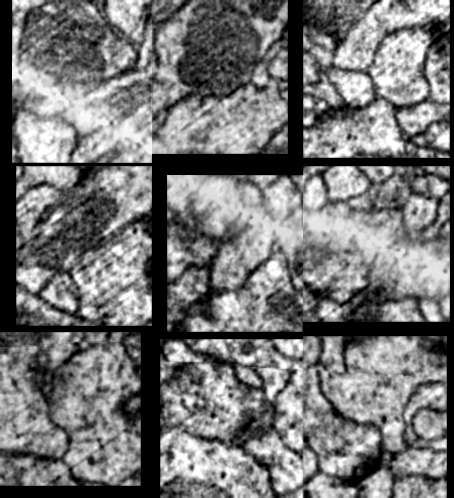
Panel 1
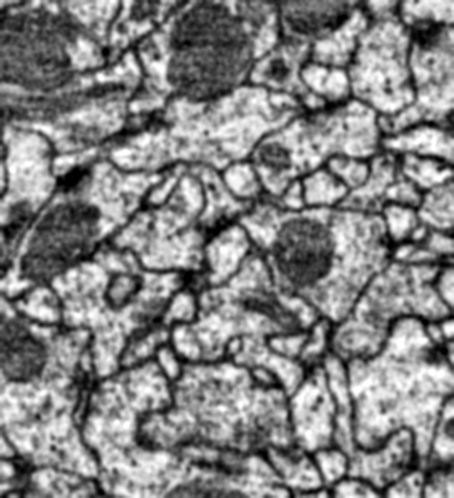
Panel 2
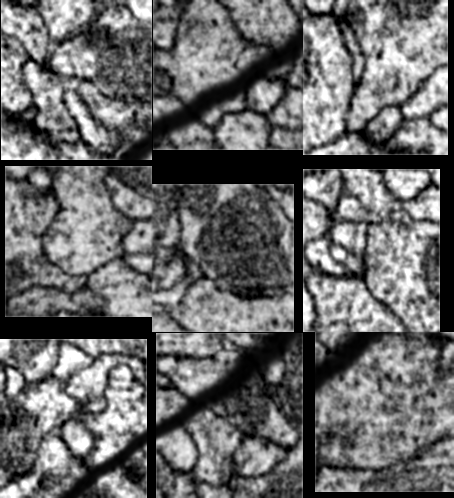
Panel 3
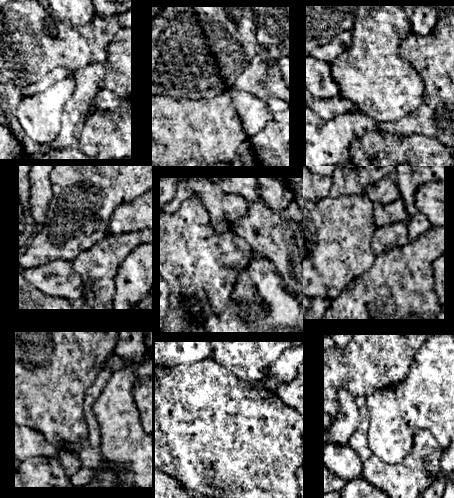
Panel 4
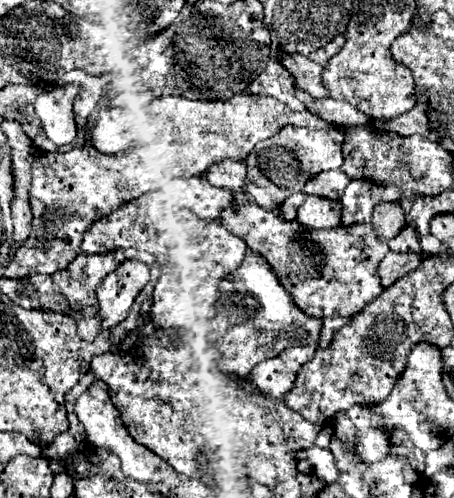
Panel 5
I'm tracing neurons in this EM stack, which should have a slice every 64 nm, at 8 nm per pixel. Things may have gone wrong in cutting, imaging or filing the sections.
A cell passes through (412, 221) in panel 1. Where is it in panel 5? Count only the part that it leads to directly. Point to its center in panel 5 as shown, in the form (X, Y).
(407, 241)

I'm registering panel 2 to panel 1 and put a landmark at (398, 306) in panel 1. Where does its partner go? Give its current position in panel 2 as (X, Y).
(398, 321)

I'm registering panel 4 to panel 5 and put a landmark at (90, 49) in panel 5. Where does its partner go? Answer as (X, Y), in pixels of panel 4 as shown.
(70, 51)

